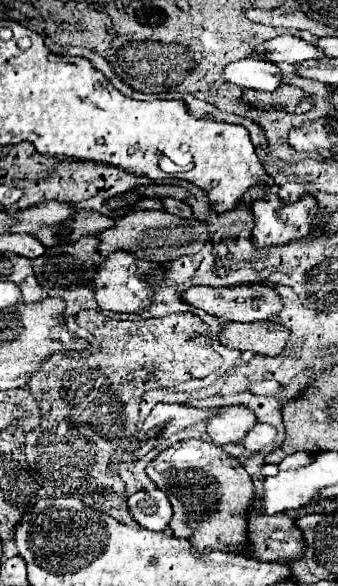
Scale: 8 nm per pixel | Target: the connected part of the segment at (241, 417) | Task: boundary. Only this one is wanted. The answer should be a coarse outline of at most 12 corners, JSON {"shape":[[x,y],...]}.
{"shape":[[231,404],[207,420],[217,446],[239,444],[257,418]]}

